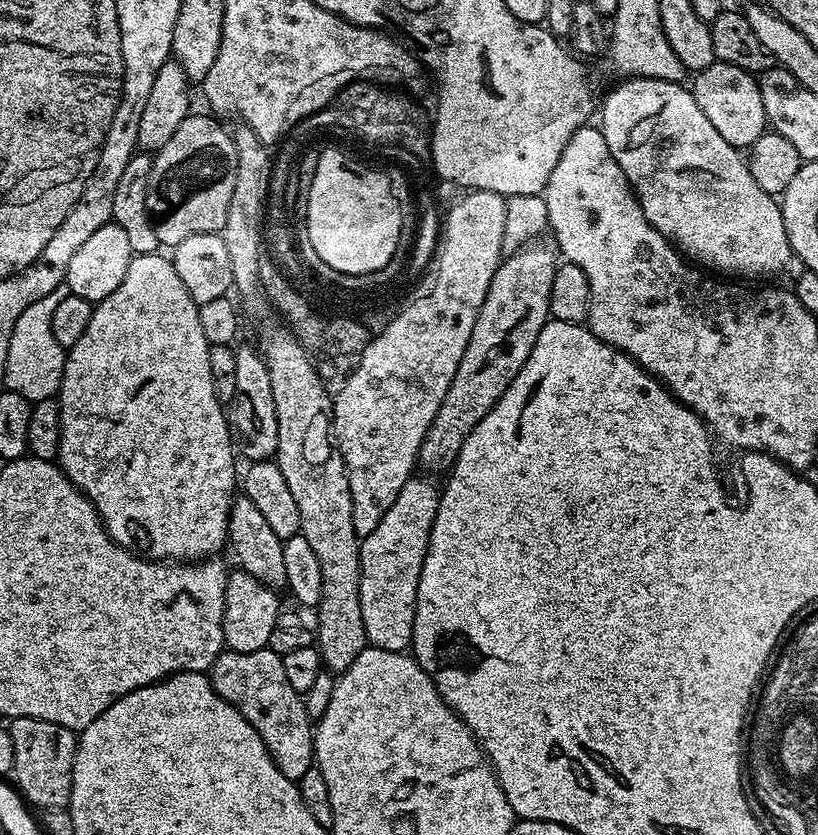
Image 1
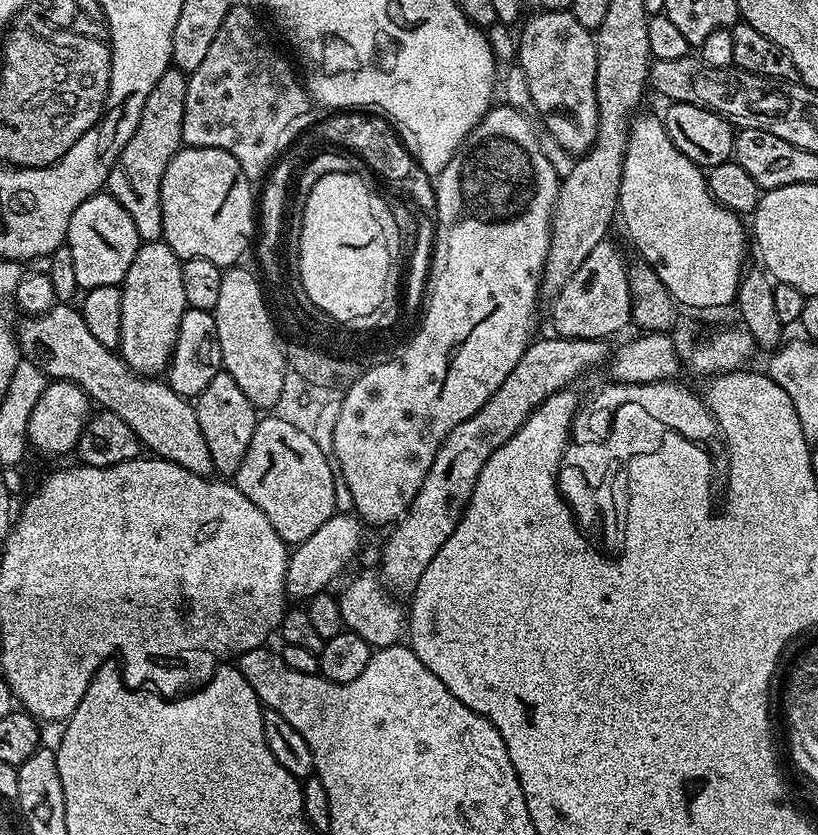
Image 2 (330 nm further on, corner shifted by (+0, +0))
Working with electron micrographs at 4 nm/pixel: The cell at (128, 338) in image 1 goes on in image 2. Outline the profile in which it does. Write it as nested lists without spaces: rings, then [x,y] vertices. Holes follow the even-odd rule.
[[[163,239],[149,240],[141,243],[134,254],[134,262],[130,262],[130,270],[126,270],[126,278],[120,288],[122,294],[122,338],[119,353],[126,363],[139,372],[141,376],[156,378],[168,367],[172,359],[172,351],[176,345],[176,331],[182,322],[184,309],[188,307],[186,293],[182,287],[182,261],[174,254],[170,245]]]

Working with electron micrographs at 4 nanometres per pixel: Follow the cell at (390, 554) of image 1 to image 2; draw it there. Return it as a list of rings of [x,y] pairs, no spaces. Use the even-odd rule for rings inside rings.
[[[533,339],[528,348],[518,358],[518,366],[510,370],[506,382],[466,422],[454,426],[442,442],[418,494],[408,511],[396,521],[388,541],[384,544],[384,553],[380,556],[379,575],[389,592],[400,598],[411,597],[416,591],[426,566],[434,562],[434,554],[454,534],[456,523],[464,513],[474,482],[482,474],[482,466],[498,446],[502,446],[530,418],[532,411],[546,398],[556,392],[563,392],[579,378],[583,372],[596,368],[610,356],[608,340],[552,340]]]

